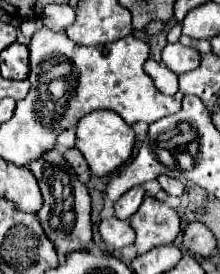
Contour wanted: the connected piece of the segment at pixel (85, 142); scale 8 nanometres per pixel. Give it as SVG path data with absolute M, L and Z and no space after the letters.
M91 112L83 116L77 124L77 148L81 150L83 158L87 160L91 172L95 176L107 176L121 168L133 154L135 146L135 132L131 130L129 124L121 120L121 116L115 116L115 112Z

